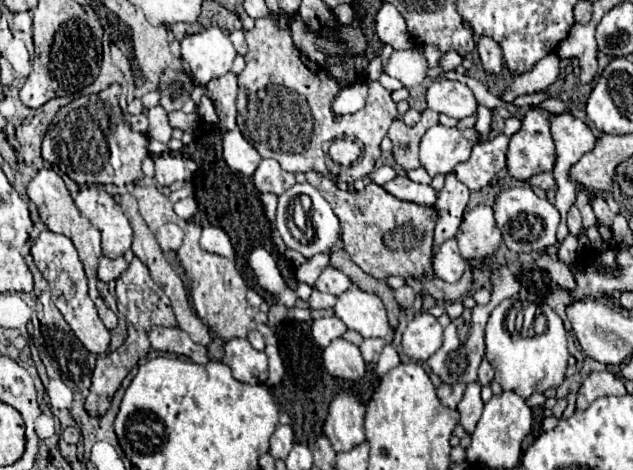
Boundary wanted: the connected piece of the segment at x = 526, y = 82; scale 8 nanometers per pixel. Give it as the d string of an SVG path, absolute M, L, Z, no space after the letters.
M548 54L546 58L542 58L530 72L516 76L506 92L500 96L502 102L510 104L514 102L518 96L522 94L532 94L532 92L542 92L546 90L552 82L556 82L560 76L560 58L556 54Z

